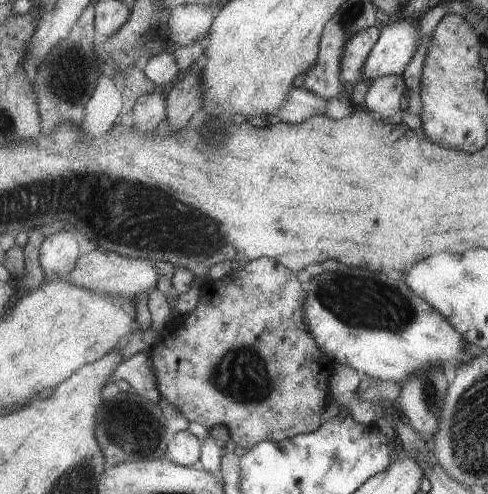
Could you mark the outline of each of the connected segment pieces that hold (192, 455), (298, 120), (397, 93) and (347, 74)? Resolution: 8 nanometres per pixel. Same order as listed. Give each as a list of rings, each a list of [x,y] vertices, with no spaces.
[[[188,429],[177,431],[170,439],[166,458],[180,465],[194,465],[202,457],[202,444]]]
[[[295,86],[290,90],[286,104],[278,110],[277,116],[283,122],[301,124],[308,118],[327,114],[326,98],[306,88]]]
[[[385,75],[369,85],[364,105],[378,118],[395,121],[401,113],[401,100],[405,94],[403,75]]]
[[[381,24],[360,30],[344,46],[344,54],[341,61],[341,76],[343,82],[351,85],[361,84],[365,62],[370,57],[371,51],[382,37]]]

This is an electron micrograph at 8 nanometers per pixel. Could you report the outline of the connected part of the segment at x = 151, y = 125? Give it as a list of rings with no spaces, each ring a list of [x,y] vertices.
[[[160,91],[147,93],[137,99],[131,111],[133,126],[141,128],[141,132],[155,130],[161,122],[166,120],[166,98]]]

